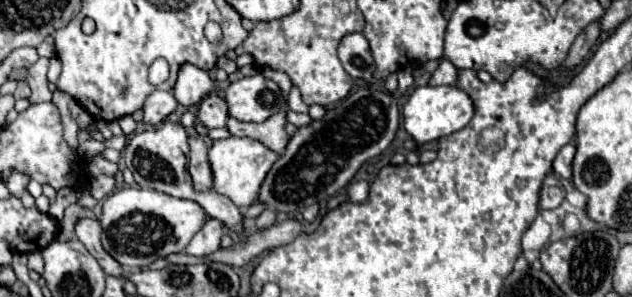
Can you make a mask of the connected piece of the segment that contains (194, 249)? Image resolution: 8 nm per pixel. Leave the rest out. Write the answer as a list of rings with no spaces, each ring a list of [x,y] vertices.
[[[207,220],[207,224],[193,236],[193,240],[187,246],[187,254],[191,256],[207,256],[213,254],[217,248],[221,248],[221,236],[223,236],[223,224],[219,220]]]

